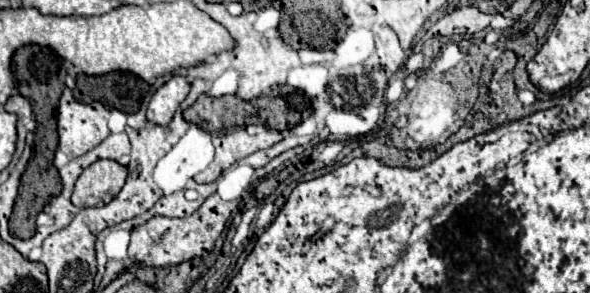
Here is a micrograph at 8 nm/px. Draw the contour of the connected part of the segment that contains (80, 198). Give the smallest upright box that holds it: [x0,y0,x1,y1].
[73,160,127,208]

